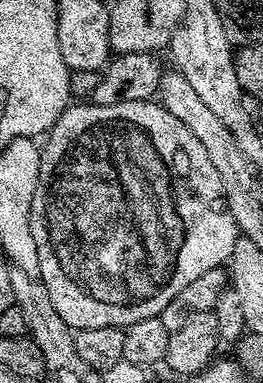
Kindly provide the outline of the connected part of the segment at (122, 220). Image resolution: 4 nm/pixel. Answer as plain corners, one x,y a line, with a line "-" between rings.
147,98
109,106
72,104
62,112
42,142
38,188
34,188
34,200
30,204
30,232
38,247
38,277
46,292
50,292
50,300
58,316
62,316
62,320
66,320
73,331
107,326
123,328
138,320
159,316
162,308
166,308
166,304
170,304
170,300
174,300
174,296
178,296
186,284
198,280
198,276
206,272
221,269
234,252
236,239
241,236
234,216
228,211
218,168
210,164
210,156
206,156
202,140
198,140
198,136
194,136
194,132
190,132
190,128
186,128
186,124
182,124
182,120
178,120
178,116
171,114
163,104

